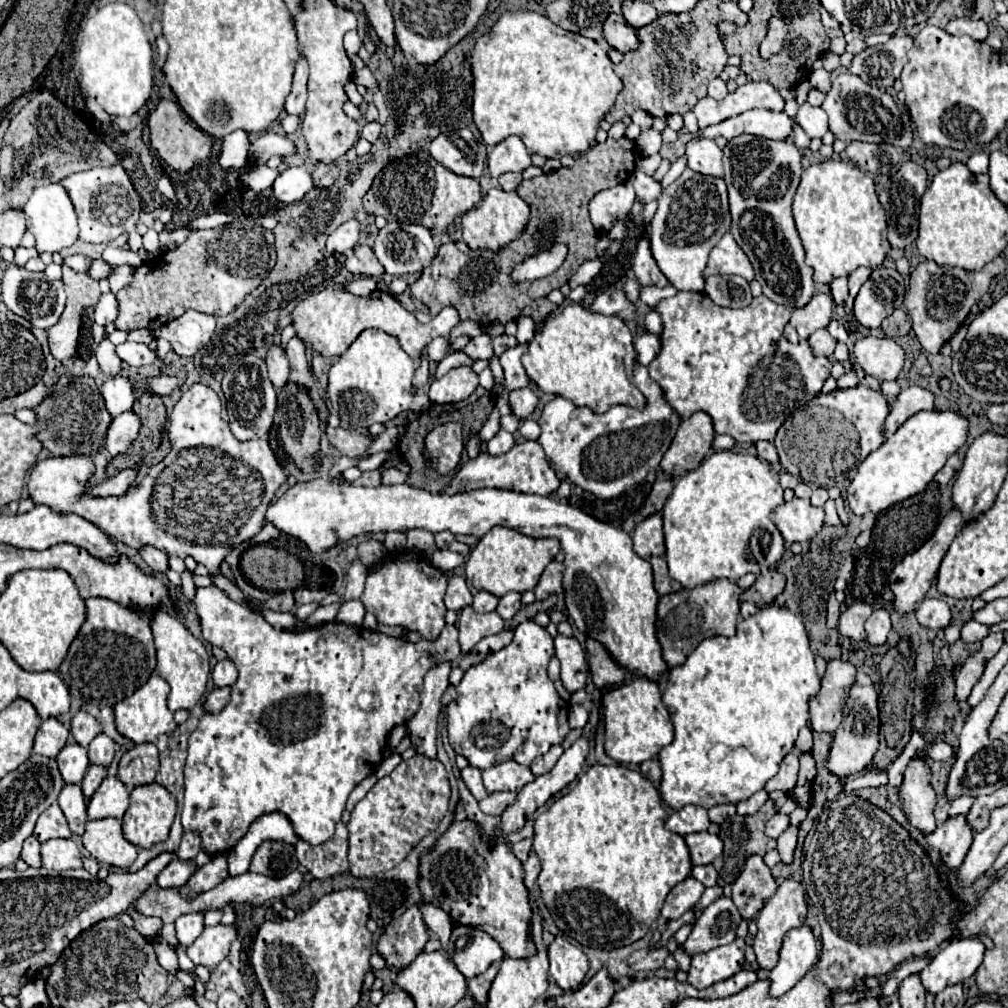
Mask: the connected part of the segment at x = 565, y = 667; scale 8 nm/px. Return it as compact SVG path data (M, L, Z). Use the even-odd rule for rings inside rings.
M556 635L554 649L556 649L556 657L562 663L560 681L566 687L566 691L576 693L584 689L588 677L588 665L586 665L586 653L578 643L578 639Z

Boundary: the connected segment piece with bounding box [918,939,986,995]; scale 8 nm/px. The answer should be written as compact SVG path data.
M958 939L944 945L918 973L924 989L936 995L948 985L970 979L982 963L984 949L984 943L978 939Z

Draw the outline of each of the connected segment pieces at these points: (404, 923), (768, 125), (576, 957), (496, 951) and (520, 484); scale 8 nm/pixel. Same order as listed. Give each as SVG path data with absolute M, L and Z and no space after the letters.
M410 907L400 919L394 919L378 939L378 953L384 957L386 967L400 971L408 967L428 941L428 929L422 921L418 907Z
M750 109L736 117L724 119L722 123L708 125L696 133L696 139L734 139L738 135L750 133L766 139L786 139L792 129L792 119L786 113L770 113L766 109Z
M556 937L548 947L548 957L550 975L564 991L576 989L584 981L588 973L588 959L579 946L572 945L562 937Z
M456 925L452 929L448 953L466 979L484 973L494 961L500 961L504 957L502 947L496 939L470 925Z
M526 441L520 445L514 445L508 453L502 457L490 457L488 453L480 453L476 459L466 461L462 469L452 479L446 493L464 493L472 489L484 489L484 487L496 487L496 489L510 489L520 493L536 493L536 495L552 495L560 485L558 475L546 461L544 449L538 441Z

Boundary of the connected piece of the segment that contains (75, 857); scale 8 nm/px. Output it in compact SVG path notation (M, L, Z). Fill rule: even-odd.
M52 839L42 843L42 867L64 871L64 869L80 869L82 853L72 839Z

